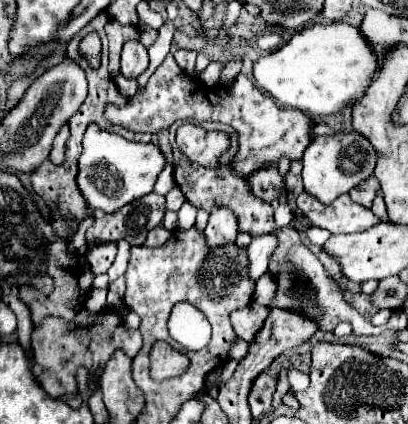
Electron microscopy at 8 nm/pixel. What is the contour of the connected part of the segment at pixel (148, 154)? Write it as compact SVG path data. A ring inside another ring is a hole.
M91 123L83 135L83 153L79 157L77 185L91 209L103 209L105 213L113 213L123 205L151 193L163 167L165 157L157 145L127 141L117 133L111 133L107 129L101 129L97 123Z

